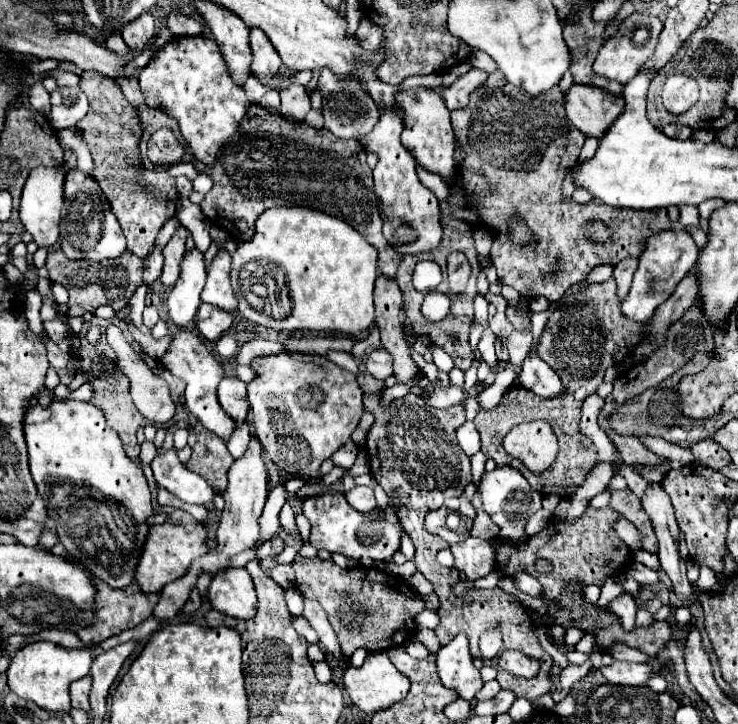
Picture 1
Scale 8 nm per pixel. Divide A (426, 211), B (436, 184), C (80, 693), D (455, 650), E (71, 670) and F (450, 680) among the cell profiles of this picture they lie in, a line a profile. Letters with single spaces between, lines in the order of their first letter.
A
B
C
D F
E

